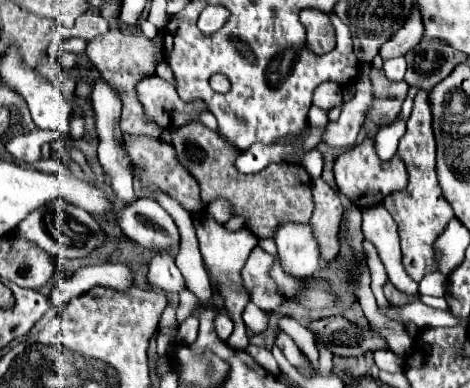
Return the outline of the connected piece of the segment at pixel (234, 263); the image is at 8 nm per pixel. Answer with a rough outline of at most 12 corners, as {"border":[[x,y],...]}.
{"border":[[210,214],[194,220],[200,252],[220,284],[234,329],[228,344],[246,350],[240,270],[258,238],[226,232]]}

